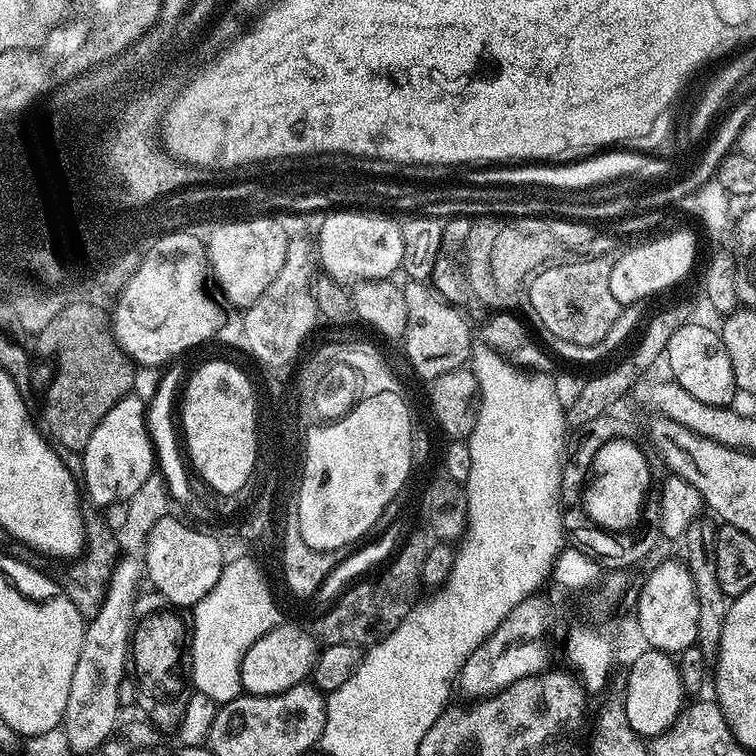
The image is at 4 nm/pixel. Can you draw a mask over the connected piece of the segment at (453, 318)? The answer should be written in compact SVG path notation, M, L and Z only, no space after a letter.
M408 280L403 285L406 307L409 311L407 322L408 346L411 352L413 364L425 375L447 374L449 370L458 370L469 363L474 347L474 328L468 325L469 317L460 308L453 305L442 296L438 289L431 283L423 280Z

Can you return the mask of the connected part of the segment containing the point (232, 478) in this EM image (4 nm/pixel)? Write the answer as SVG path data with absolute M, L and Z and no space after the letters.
M208 359L201 363L201 368L193 374L188 380L188 385L183 385L182 400L184 396L184 428L182 424L182 444L186 449L187 459L190 461L191 467L201 476L203 483L211 489L213 493L222 496L232 492L232 488L240 488L240 484L244 484L244 476L248 476L248 468L252 468L252 392L248 388L248 384L244 384L249 373L245 371L240 364L234 368L228 368L228 364L212 364Z

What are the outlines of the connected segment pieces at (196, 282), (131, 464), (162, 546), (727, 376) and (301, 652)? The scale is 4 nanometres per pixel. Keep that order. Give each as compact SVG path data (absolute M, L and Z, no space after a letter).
M170 230L158 238L156 252L151 252L147 262L142 262L140 272L131 279L130 284L121 290L114 304L112 330L122 351L137 365L164 364L175 356L183 354L187 348L206 345L216 333L218 312L221 305L212 301L204 283L210 280L210 268L202 259L203 252L191 236L181 230Z
M126 395L114 406L110 406L106 418L94 426L94 434L90 434L90 442L86 442L82 453L82 484L87 499L89 496L100 510L119 500L128 502L154 473L156 454L152 446L152 435L148 433L146 400L136 395Z
M168 516L154 522L144 550L146 570L153 580L153 589L160 591L172 603L169 605L180 610L191 609L212 589L226 563L225 549L220 548L212 532L199 532L183 519L175 520Z
M691 326L681 329L676 336L671 336L664 347L663 359L668 360L668 372L671 379L682 390L687 390L698 402L706 402L706 406L729 407L732 399L738 396L734 382L734 366L730 366L730 354L726 354L726 346L719 332L706 330L705 327Z
M285 622L262 634L262 638L258 638L258 642L254 642L250 650L246 650L240 667L240 687L247 695L282 694L296 684L305 683L311 677L318 655L318 647L316 648L318 640L309 629L308 633L306 629L299 626L301 625L296 622Z

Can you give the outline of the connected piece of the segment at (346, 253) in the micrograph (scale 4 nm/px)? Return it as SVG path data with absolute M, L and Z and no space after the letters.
M332 210L320 224L318 243L321 269L344 279L395 277L402 268L402 230L388 214L371 216L368 210Z

